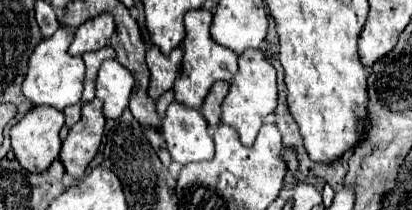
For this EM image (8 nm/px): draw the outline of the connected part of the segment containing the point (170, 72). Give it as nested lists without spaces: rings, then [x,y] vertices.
[[[151,46],[147,50],[147,66],[151,72],[151,82],[149,82],[149,96],[157,100],[161,94],[173,88],[175,78],[179,74],[183,52],[181,48],[175,48],[169,56],[163,56],[157,46]]]

